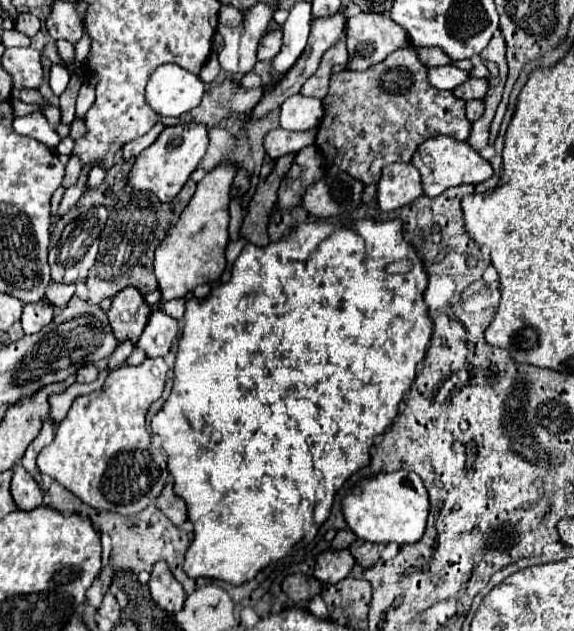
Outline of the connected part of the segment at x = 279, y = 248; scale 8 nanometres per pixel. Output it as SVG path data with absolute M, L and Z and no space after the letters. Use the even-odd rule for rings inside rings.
M399 218L384 222L362 219L351 221L350 225L299 222L285 238L279 242L269 242L265 248L245 244L239 258L233 262L229 282L215 286L205 298L187 300L183 338L179 338L175 362L175 386L163 408L153 416L151 430L161 438L161 446L169 456L169 472L175 478L175 492L187 502L189 520L195 526L195 540L191 542L191 548L185 556L185 568L189 576L209 576L239 586L251 580L269 562L287 556L287 550L295 542L299 542L307 532L315 534L317 528L327 520L335 492L353 472L369 464L369 448L375 442L373 438L383 434L397 416L397 406L403 400L403 392L411 388L417 374L417 364L425 358L425 350L433 332L433 320L429 318L427 306L423 302L425 288L427 274L423 270L423 262L415 248L405 242L403 222ZM399 258L413 260L413 270L399 276L387 274L385 266Z

